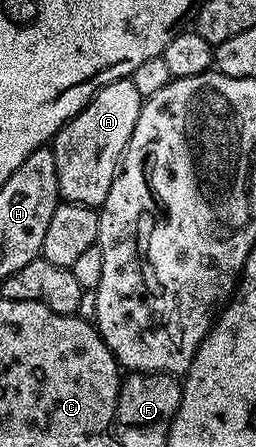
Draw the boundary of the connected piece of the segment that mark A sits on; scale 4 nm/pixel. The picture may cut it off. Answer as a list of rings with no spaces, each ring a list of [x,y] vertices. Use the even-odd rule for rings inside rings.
[[[131,78],[112,80],[110,84],[103,84],[100,90],[89,99],[87,106],[83,110],[79,110],[79,114],[75,114],[73,120],[68,120],[68,122],[57,131],[57,135],[54,136],[51,141],[51,147],[53,149],[53,157],[55,158],[55,170],[57,171],[57,190],[62,201],[70,204],[82,204],[88,208],[100,209],[101,203],[105,201],[107,194],[111,190],[111,182],[117,176],[117,170],[121,166],[121,158],[125,155],[125,147],[131,142],[131,134],[135,130],[135,122],[139,122],[142,103],[143,98],[139,94],[139,90],[135,90],[135,82]]]

